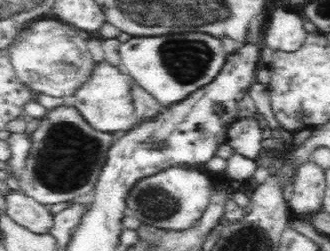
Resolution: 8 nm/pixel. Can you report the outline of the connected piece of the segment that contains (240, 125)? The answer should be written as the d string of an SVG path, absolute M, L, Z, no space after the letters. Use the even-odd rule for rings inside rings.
M243 117L239 118L230 126L228 145L235 148L238 154L255 159L263 152L263 133L269 128L261 125L258 118Z

